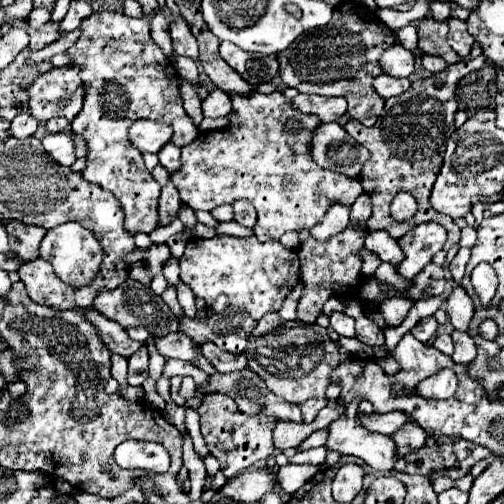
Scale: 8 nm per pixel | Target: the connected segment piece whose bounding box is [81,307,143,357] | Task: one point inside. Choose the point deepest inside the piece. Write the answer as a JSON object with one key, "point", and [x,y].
{"point":[116,339]}

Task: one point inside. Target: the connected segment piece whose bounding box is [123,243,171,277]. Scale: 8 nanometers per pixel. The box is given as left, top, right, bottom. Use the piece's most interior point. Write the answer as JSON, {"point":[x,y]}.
{"point":[154,259]}

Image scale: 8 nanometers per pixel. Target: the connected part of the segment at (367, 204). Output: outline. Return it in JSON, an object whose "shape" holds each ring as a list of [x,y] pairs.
{"shape":[[[361,193],[357,201],[351,205],[351,227],[367,229],[365,223],[371,217],[371,199],[367,193]]]}

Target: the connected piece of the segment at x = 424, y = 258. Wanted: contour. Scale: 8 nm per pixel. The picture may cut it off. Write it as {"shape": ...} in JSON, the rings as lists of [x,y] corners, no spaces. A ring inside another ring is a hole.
{"shape":[[[421,223],[413,227],[397,241],[405,259],[395,267],[395,271],[405,279],[413,279],[433,259],[433,255],[443,249],[445,241],[447,231],[437,223]]]}

